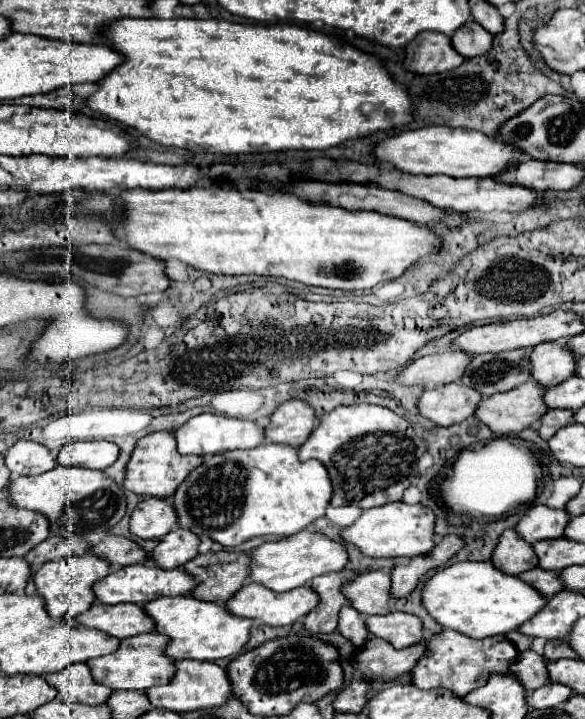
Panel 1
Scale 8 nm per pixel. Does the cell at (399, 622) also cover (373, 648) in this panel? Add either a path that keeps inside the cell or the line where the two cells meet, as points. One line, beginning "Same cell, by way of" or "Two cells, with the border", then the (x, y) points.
Two cells, with the border (369, 636), (384, 639), (384, 641), (391, 643), (392, 647), (399, 650), (411, 647), (424, 639)

